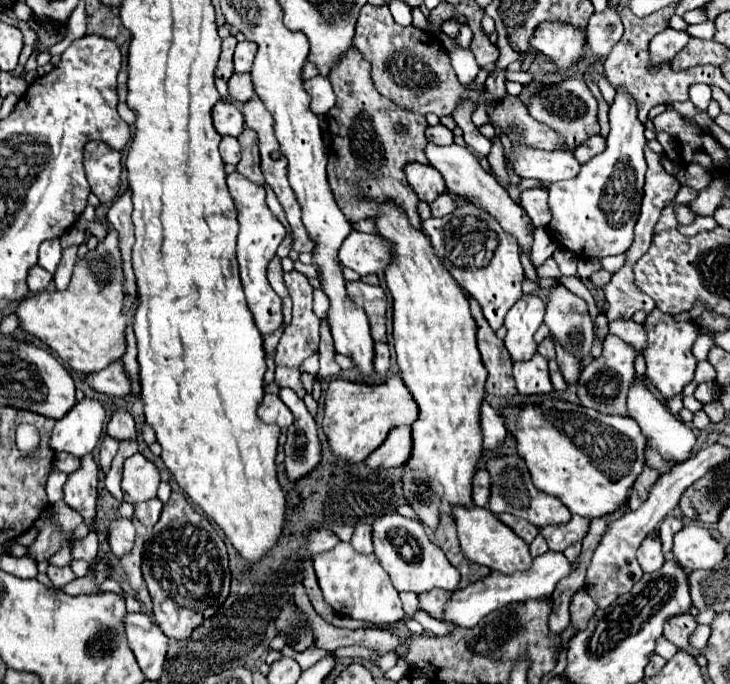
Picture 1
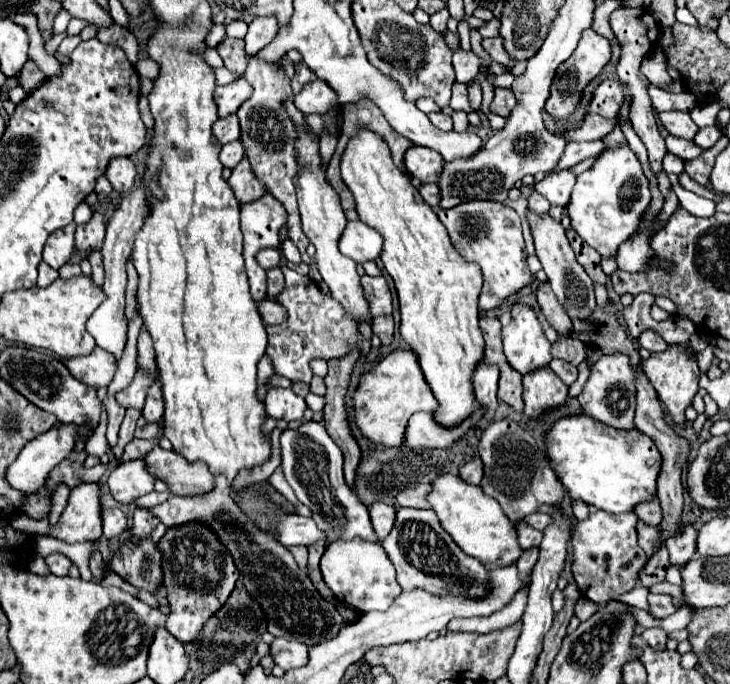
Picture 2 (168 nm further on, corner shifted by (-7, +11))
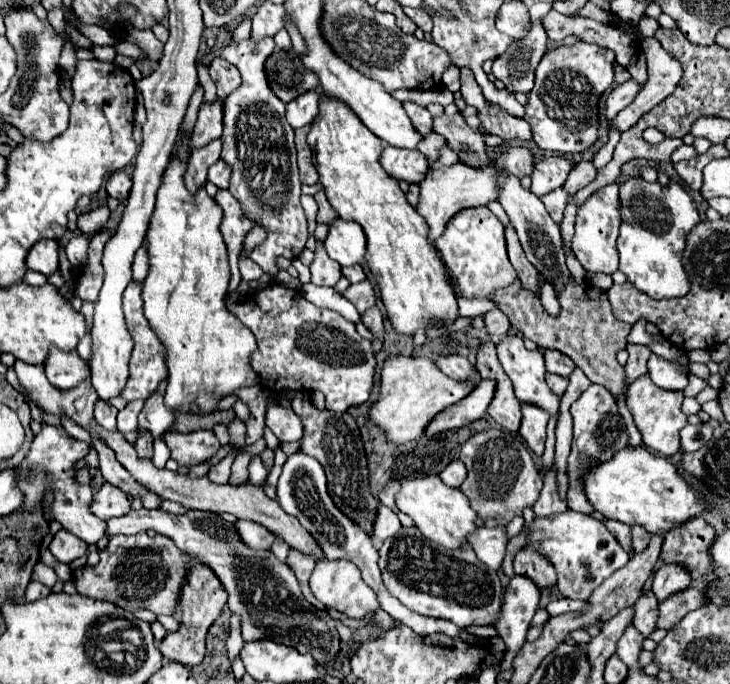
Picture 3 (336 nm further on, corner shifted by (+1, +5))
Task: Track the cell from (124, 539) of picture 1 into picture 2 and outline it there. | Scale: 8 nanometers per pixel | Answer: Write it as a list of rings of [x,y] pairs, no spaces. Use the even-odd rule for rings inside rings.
[[[101,508],[101,522],[103,522],[103,532],[105,538],[115,538],[127,528],[127,518],[119,508]]]

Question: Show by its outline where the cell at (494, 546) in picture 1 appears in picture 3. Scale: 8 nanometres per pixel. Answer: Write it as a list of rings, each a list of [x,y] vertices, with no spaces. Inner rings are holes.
[[[436,474],[407,479],[407,482],[401,484],[401,490],[395,500],[397,500],[397,508],[415,520],[415,526],[419,526],[425,538],[445,548],[463,550],[469,544],[467,536],[479,528],[477,512],[471,510],[469,498],[465,498],[465,494],[459,488],[445,486]]]

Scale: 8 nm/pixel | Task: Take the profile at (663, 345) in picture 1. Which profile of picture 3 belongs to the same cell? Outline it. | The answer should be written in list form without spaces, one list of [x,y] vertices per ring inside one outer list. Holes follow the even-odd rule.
[[[649,374],[639,376],[633,386],[629,386],[629,398],[627,398],[627,408],[633,414],[633,420],[637,428],[643,434],[643,442],[647,448],[661,452],[663,456],[673,456],[679,452],[679,432],[687,424],[687,416],[681,412],[683,404],[683,390],[661,390],[657,384],[653,384]]]

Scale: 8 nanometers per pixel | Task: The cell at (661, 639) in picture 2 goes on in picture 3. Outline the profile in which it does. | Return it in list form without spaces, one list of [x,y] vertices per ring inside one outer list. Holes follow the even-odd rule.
[[[641,592],[641,598],[635,604],[635,618],[633,618],[633,626],[645,636],[649,638],[655,628],[657,628],[657,618],[659,618],[659,610],[657,610],[659,602],[655,598],[653,592]]]

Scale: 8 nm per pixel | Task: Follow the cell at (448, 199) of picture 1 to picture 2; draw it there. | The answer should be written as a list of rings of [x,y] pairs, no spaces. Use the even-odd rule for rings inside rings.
[[[421,184],[419,186],[419,192],[421,192],[421,196],[425,198],[425,202],[431,206],[431,208],[439,208],[439,198],[441,198],[441,194],[439,194],[439,188],[437,188],[437,184]]]

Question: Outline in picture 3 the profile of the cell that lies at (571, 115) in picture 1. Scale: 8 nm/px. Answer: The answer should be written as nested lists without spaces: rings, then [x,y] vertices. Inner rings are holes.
[[[633,80],[623,82],[615,90],[611,90],[609,96],[607,96],[607,100],[605,100],[605,116],[607,118],[613,118],[615,114],[619,114],[619,110],[623,110],[625,106],[629,106],[633,102],[633,98],[635,98],[635,94],[639,90],[641,88]]]

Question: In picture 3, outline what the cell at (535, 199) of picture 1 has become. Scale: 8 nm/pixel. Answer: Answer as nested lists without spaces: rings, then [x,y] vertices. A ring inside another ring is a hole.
[[[581,160],[581,162],[577,162],[577,164],[571,168],[571,172],[569,172],[569,176],[567,176],[565,184],[563,184],[563,190],[565,190],[567,194],[575,194],[575,192],[579,192],[583,186],[587,186],[587,184],[595,178],[595,174],[597,174],[597,170],[593,168],[593,164]]]

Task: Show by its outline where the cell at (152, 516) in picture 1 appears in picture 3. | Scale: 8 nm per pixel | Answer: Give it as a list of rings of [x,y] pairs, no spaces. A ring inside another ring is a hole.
[[[145,532],[135,536],[111,536],[105,550],[99,552],[101,560],[97,566],[77,568],[75,584],[79,594],[99,600],[109,600],[125,610],[147,608],[155,614],[173,614],[177,608],[179,588],[187,574],[187,554],[181,558],[181,550],[171,542],[171,548],[157,548]]]

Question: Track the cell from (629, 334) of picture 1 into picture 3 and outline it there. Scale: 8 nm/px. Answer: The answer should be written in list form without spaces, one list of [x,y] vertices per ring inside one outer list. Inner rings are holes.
[[[651,354],[647,366],[649,366],[651,380],[653,380],[657,386],[661,386],[661,388],[665,388],[665,390],[683,390],[683,388],[687,386],[687,376],[685,376],[685,374],[679,374],[679,372],[675,370],[675,366],[669,364],[667,360],[663,360],[661,356]]]

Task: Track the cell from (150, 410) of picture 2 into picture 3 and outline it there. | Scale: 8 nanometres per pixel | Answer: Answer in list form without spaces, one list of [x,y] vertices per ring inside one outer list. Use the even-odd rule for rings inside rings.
[[[147,430],[139,432],[139,438],[137,438],[137,442],[135,442],[137,454],[139,454],[139,456],[145,456],[145,458],[151,458],[151,454],[153,454],[153,440],[155,440],[155,438],[149,436]]]

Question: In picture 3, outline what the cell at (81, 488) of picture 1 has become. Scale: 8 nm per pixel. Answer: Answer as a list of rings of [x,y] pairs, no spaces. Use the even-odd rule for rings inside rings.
[[[59,530],[51,544],[49,544],[49,550],[53,552],[53,556],[63,562],[63,564],[69,564],[71,560],[83,556],[87,552],[87,542],[83,542],[81,538],[77,538],[75,534],[71,534],[69,530]]]

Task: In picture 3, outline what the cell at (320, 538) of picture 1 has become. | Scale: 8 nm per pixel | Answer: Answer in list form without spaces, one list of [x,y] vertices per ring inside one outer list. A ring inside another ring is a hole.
[[[237,520],[235,526],[241,538],[255,550],[271,550],[273,544],[279,540],[273,532],[269,532],[265,526],[257,522]]]

